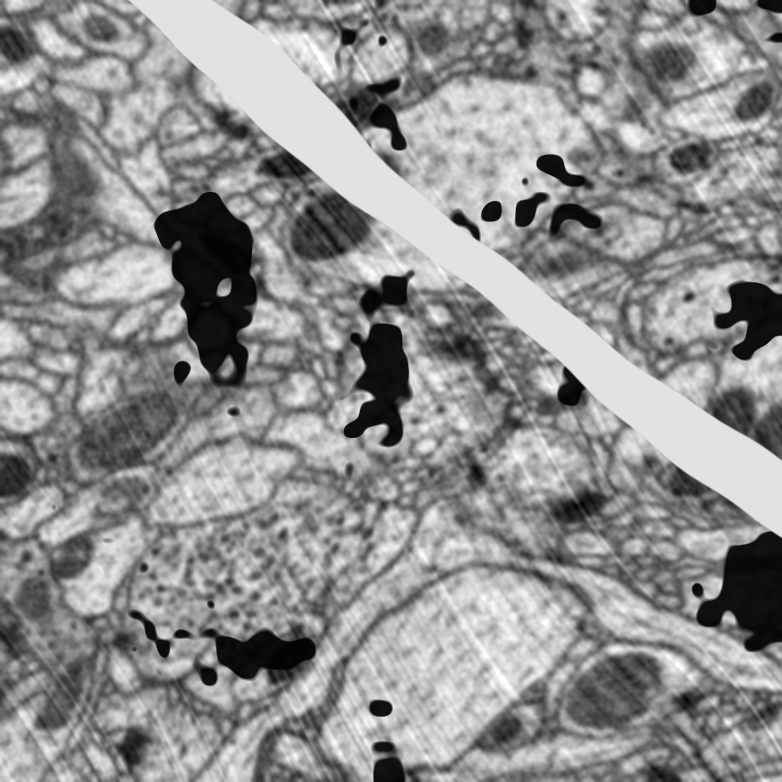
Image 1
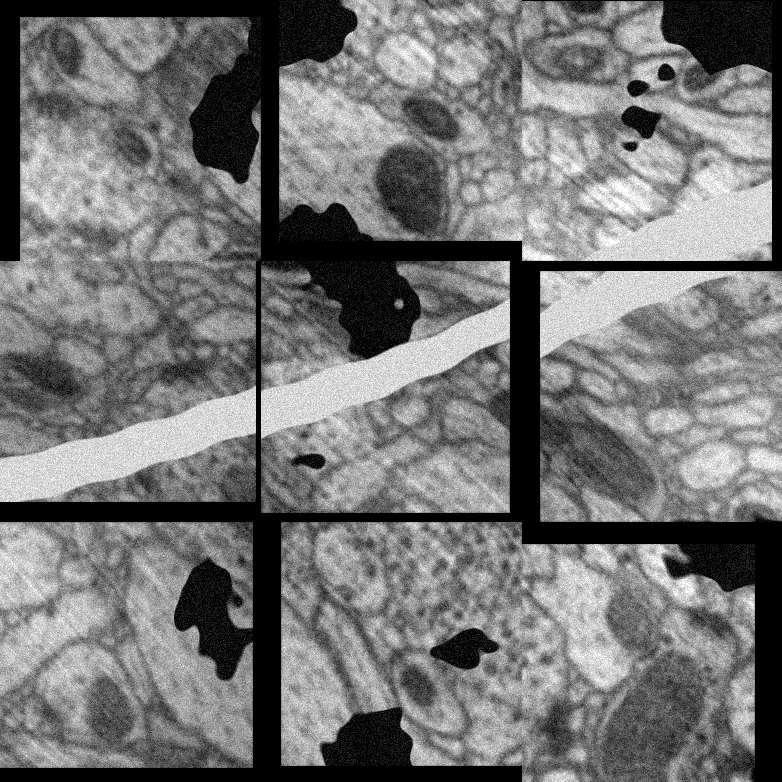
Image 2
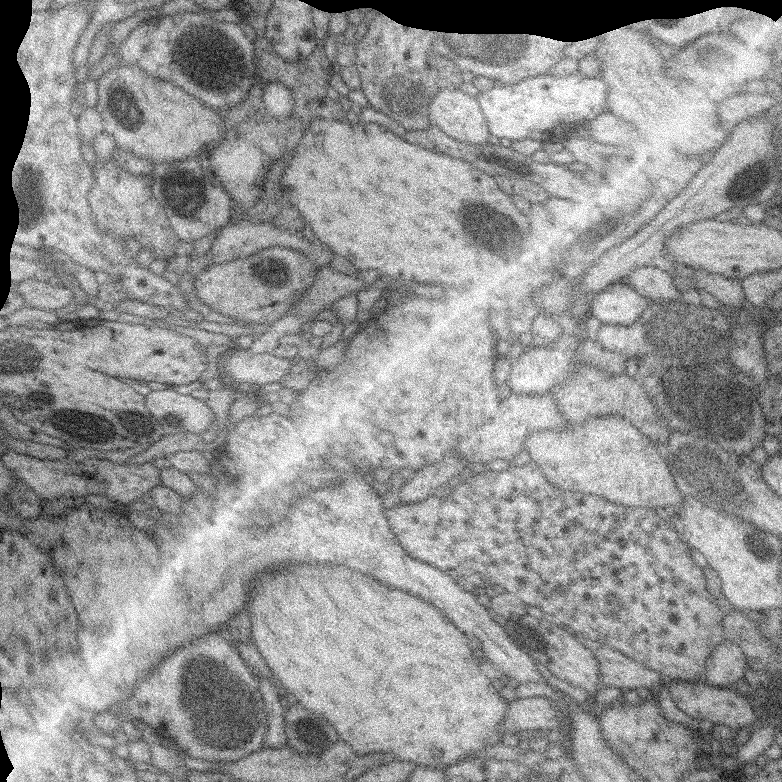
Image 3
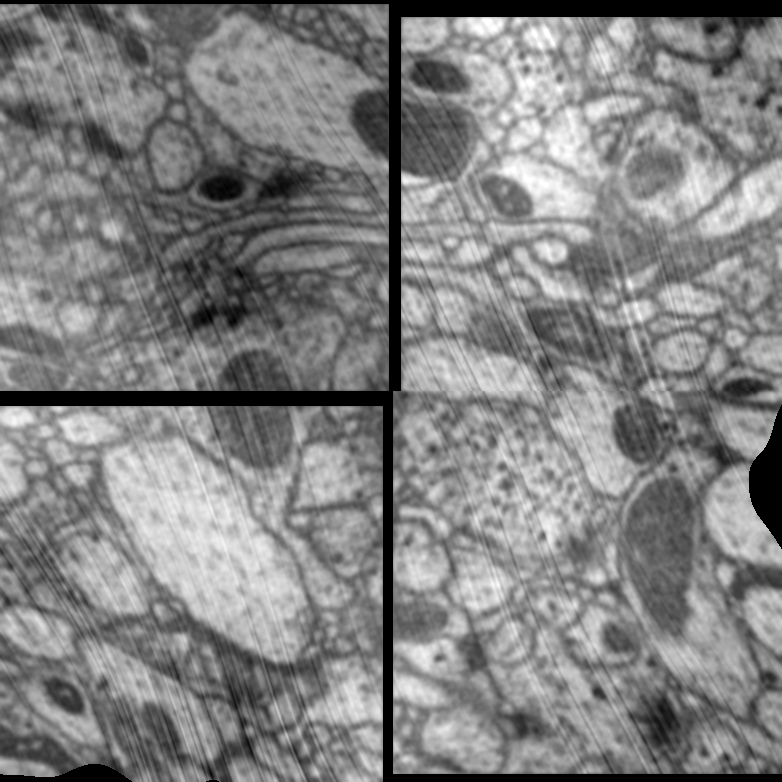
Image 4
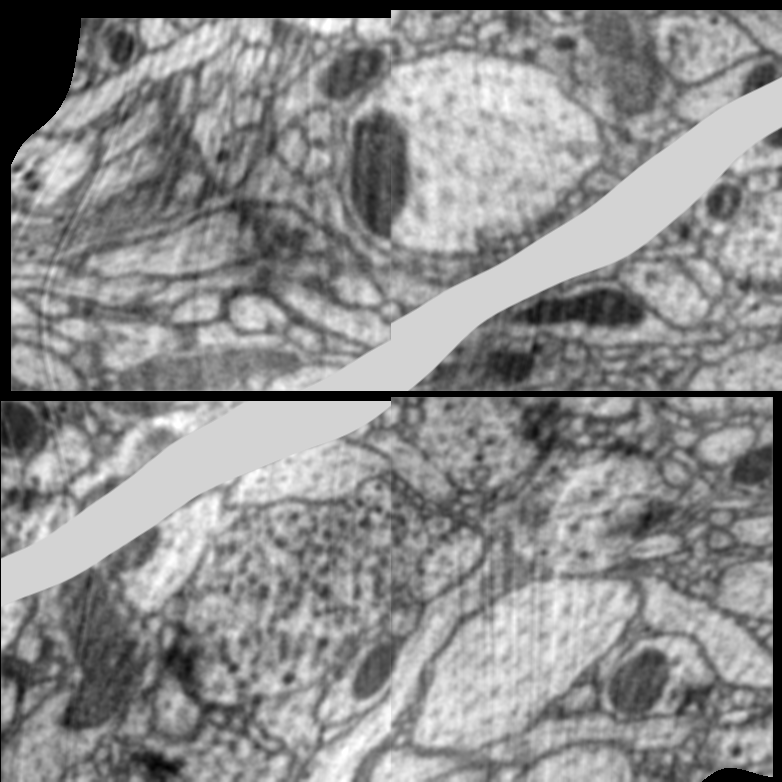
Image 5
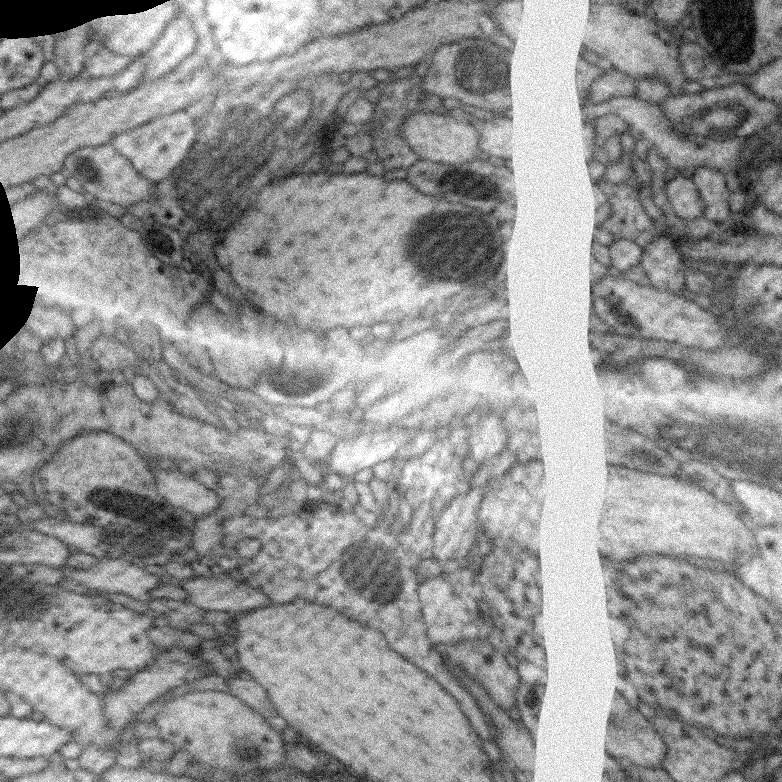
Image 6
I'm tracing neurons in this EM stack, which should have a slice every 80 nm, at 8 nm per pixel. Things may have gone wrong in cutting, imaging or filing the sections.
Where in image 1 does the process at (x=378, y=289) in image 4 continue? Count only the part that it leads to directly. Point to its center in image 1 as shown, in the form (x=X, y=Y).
(x=296, y=389)

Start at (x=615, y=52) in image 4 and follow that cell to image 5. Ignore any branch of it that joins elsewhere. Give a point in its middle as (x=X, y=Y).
(x=247, y=65)

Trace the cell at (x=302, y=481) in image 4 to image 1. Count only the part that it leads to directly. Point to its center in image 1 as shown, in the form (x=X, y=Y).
(x=387, y=531)

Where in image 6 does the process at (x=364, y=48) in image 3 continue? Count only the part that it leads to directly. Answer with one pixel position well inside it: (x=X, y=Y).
(x=400, y=99)

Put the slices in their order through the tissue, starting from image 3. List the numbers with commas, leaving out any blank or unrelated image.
3, 1, 5, 2, 6, 4

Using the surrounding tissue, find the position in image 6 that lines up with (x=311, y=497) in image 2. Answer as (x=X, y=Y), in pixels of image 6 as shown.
(x=432, y=546)

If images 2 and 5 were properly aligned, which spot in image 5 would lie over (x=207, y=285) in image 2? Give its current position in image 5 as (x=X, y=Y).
(x=616, y=362)

